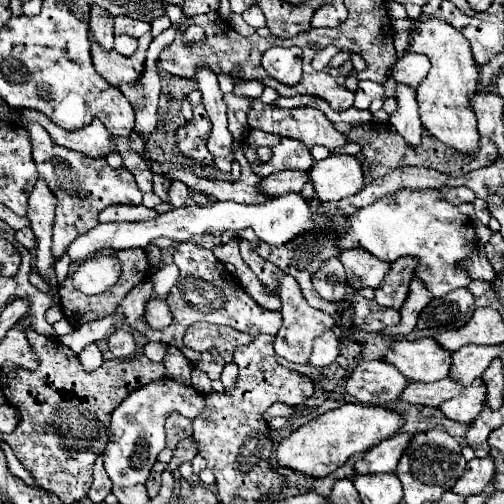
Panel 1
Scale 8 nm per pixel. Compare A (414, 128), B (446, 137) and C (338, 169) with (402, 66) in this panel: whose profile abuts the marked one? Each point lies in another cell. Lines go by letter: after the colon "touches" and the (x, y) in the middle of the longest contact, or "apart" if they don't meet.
A: touches (408, 86)
B: touches (429, 63)
C: apart

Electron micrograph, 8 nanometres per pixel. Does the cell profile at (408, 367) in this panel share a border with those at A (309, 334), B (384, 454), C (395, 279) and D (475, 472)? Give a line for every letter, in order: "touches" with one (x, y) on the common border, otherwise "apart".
A: apart
B: apart
C: apart
D: apart

